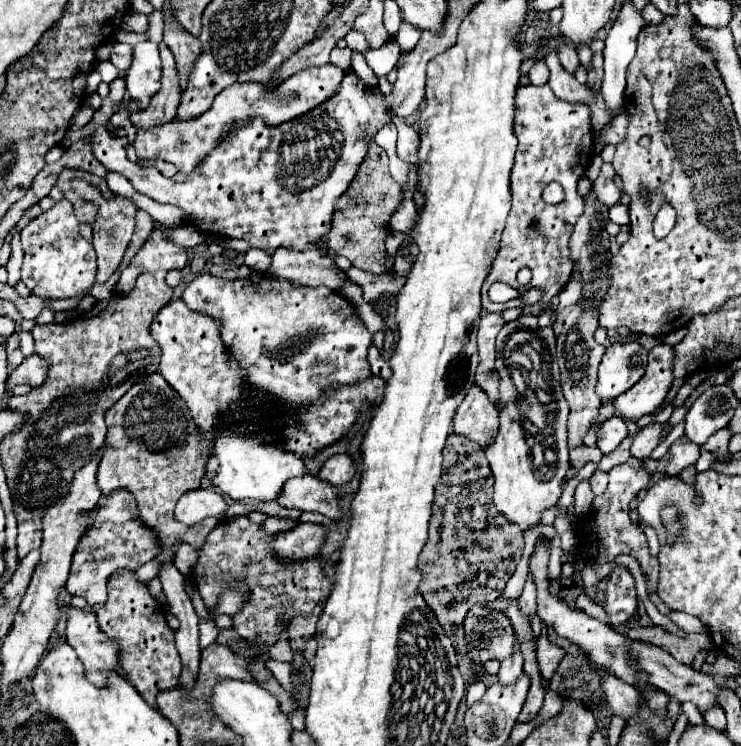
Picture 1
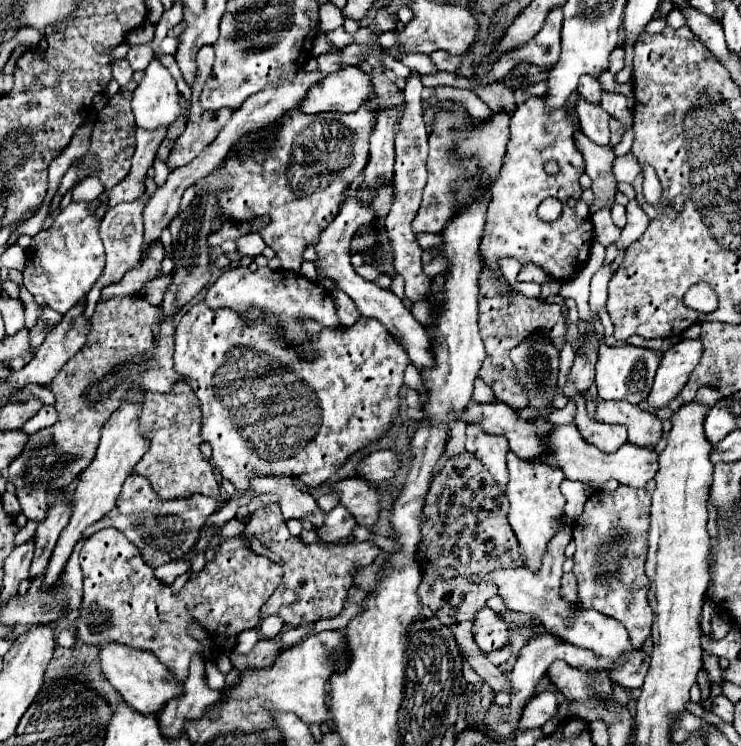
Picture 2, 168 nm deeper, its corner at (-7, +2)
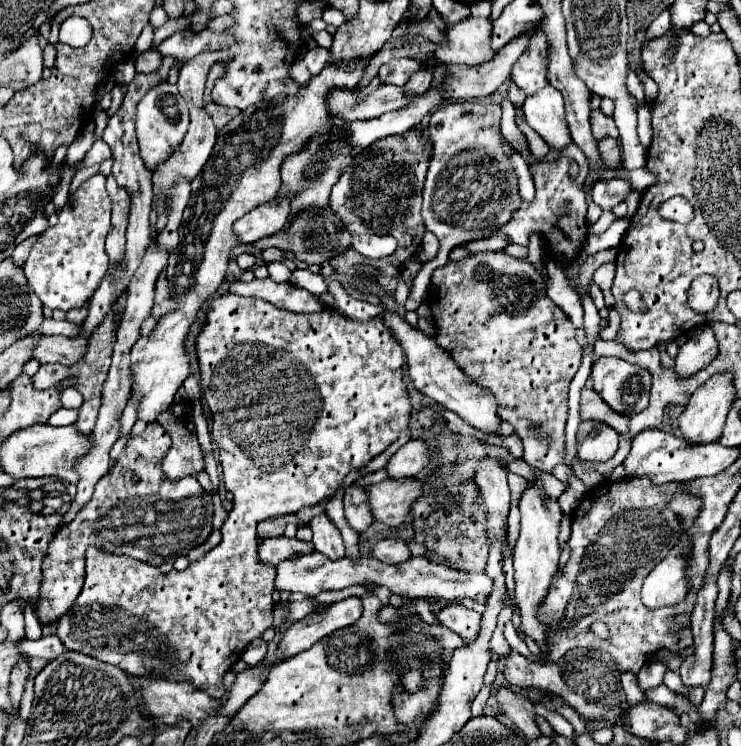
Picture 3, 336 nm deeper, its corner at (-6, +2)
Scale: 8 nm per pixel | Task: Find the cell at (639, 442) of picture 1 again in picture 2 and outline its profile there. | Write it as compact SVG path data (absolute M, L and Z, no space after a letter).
M599 401L595 409L595 419L613 425L625 425L629 433L629 443L635 443L639 447L657 445L663 437L661 421L631 403Z

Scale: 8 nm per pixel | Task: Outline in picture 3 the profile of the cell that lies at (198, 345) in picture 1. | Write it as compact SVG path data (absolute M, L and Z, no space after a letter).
M226 293L222 297L212 299L212 307L206 313L206 323L202 327L202 331L196 337L196 355L198 355L198 367L200 367L200 385L202 385L202 393L204 399L208 403L208 407L214 407L214 423L212 423L212 439L218 445L218 459L222 465L222 475L224 475L224 485L226 489L234 495L234 509L228 513L220 533L222 533L222 541L208 551L200 561L190 563L186 571L176 571L172 569L170 573L160 573L156 567L142 563L138 559L132 559L128 555L116 555L110 551L104 551L100 547L88 547L86 549L86 581L82 587L80 597L76 599L76 603L72 605L72 609L58 619L56 627L58 627L58 637L62 639L62 643L66 645L66 649L74 649L74 651L84 651L100 661L106 661L110 665L120 667L122 671L134 675L134 677L142 677L142 675L160 675L172 681L190 681L194 687L198 687L200 691L208 693L214 699L220 699L224 695L224 685L222 685L222 675L230 669L232 663L236 663L242 655L242 651L246 649L246 645L254 639L258 639L268 627L272 627L272 611L274 611L274 601L272 601L272 593L274 593L274 571L276 567L270 563L262 563L258 559L258 545L256 545L256 523L272 517L272 515L284 515L284 513L296 513L298 509L306 507L306 505L316 505L318 501L322 501L324 497L332 497L336 493L336 489L342 485L342 479L354 471L364 467L372 457L380 455L390 443L394 443L400 435L402 429L408 427L410 417L412 417L412 405L410 405L410 397L404 385L404 351L398 345L398 341L390 335L388 327L384 325L384 321L380 317L374 317L366 323L356 323L346 319L344 315L340 315L334 309L322 311L322 313L312 313L312 315L300 315L300 313L290 313L290 311L282 311L278 307L274 307L272 303L266 303L262 299L256 297L240 297L240 295L232 295Z

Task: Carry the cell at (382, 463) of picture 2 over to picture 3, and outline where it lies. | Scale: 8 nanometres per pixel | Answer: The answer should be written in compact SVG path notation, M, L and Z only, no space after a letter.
M408 441L404 447L400 447L390 461L386 463L384 471L392 479L404 479L414 477L422 469L428 467L428 447L422 441Z

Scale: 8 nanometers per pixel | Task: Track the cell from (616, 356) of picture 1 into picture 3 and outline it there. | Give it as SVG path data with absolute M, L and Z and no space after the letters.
M600 357L592 365L592 383L594 391L618 413L624 415L634 415L646 409L648 405L648 395L650 395L650 385L652 385L652 375L648 369L640 365L632 365L620 357Z

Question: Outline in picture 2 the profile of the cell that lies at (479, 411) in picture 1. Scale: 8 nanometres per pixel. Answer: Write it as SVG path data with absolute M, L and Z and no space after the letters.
M467 425L467 453L475 455L493 475L501 491L507 485L507 439L503 435L487 435L479 425Z

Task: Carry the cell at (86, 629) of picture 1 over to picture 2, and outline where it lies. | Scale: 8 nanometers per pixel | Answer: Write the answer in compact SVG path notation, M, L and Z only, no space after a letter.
M109 643L101 649L101 669L111 685L123 695L123 699L143 715L157 715L171 699L183 695L183 683L179 683L169 669L149 651L135 651L131 647Z

